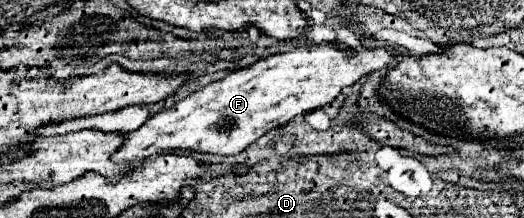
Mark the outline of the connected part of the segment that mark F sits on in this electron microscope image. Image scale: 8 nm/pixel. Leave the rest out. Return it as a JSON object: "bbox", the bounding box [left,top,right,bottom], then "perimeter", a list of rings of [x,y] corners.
{"bbox":[111,42,395,162],"perimeter":[[[331,42],[263,58],[231,72],[223,80],[207,84],[177,102],[171,110],[151,116],[141,128],[127,132],[123,146],[111,158],[115,162],[133,162],[149,158],[163,148],[237,154],[265,132],[333,102],[343,88],[353,86],[371,72],[387,68],[395,56],[393,48],[353,50]]]}

